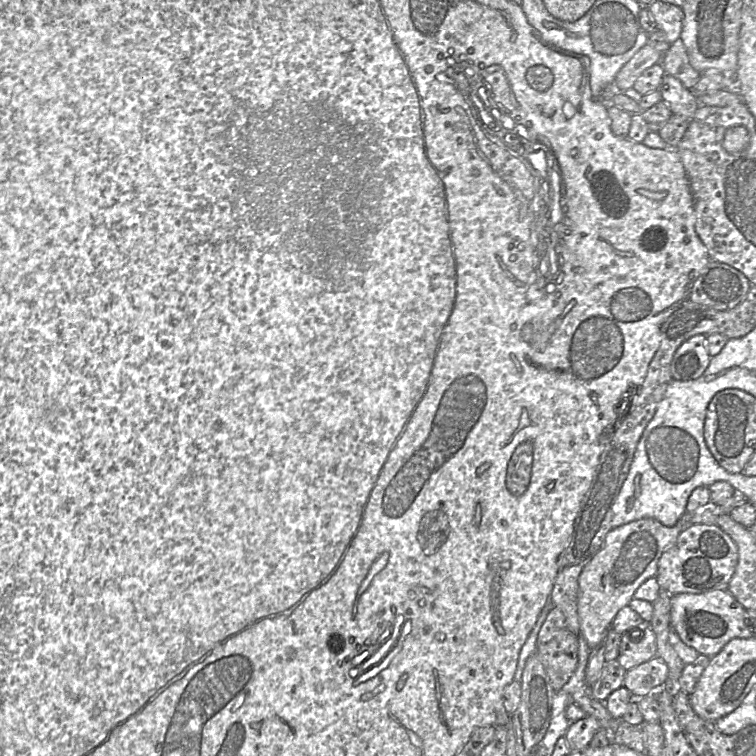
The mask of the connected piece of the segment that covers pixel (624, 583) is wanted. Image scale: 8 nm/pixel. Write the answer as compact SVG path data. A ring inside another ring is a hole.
M709 502L694 512L685 512L671 527L653 518L643 518L612 528L608 532L602 547L585 565L578 578L580 636L589 648L594 649L604 642L618 611L630 603L643 582L656 577L662 553L675 543L683 530L696 524L717 525L718 516L712 511L713 505L715 504Z

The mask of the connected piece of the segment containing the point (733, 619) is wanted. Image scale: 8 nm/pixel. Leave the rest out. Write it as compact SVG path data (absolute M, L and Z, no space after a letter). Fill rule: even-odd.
M712 590L701 594L676 594L670 601L670 629L675 631L687 646L693 648L700 655L712 657L734 638L750 638L754 634L747 626L744 614L745 609L726 590Z

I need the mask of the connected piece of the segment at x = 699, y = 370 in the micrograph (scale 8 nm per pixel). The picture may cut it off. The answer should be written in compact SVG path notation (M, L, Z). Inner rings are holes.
M696 334L677 348L670 365L672 379L689 381L702 376L711 359L706 337Z

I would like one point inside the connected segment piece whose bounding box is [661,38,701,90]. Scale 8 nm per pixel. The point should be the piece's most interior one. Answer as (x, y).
(675, 62)

